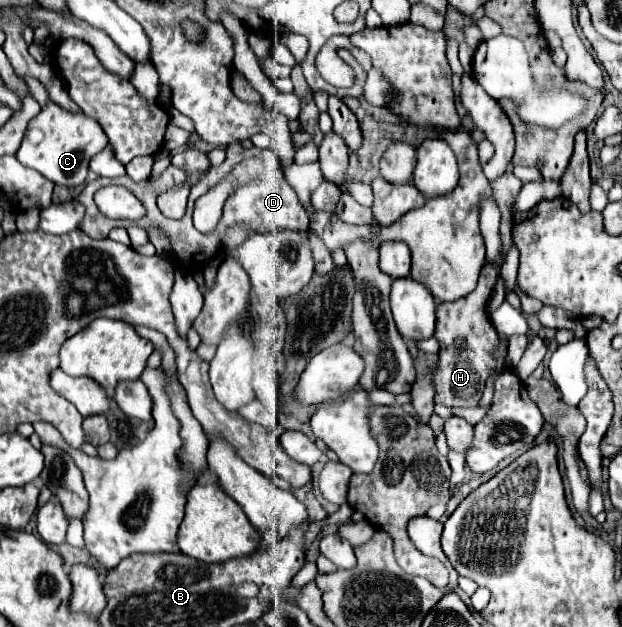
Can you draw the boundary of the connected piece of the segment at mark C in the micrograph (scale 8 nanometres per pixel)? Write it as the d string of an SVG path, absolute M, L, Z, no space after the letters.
M48 101L48 105L28 123L28 129L16 153L16 159L26 167L36 169L46 179L58 185L78 187L86 181L88 161L92 159L92 155L102 151L106 143L108 143L108 137L94 119L90 119L84 113L72 115L70 111L62 111L62 107Z

